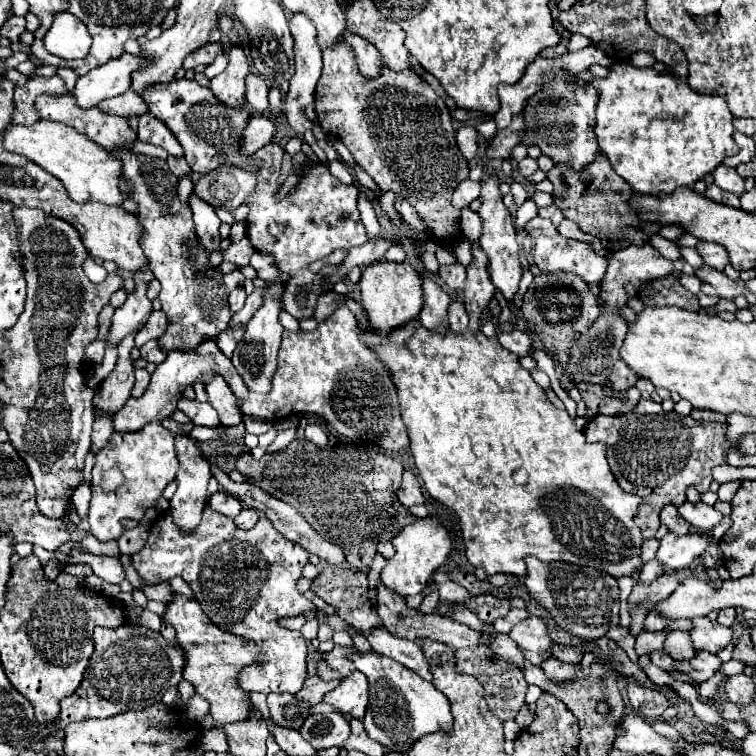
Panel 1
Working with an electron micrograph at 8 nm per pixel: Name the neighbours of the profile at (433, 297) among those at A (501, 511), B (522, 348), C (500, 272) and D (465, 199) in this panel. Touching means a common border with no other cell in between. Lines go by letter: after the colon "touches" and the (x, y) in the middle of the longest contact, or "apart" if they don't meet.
A: touches (431, 329)
B: apart
C: apart
D: apart

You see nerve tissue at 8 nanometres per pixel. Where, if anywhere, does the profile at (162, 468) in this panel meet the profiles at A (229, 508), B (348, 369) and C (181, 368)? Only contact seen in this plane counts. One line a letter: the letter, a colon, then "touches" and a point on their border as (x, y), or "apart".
A: apart
B: apart
C: touches (136, 430)

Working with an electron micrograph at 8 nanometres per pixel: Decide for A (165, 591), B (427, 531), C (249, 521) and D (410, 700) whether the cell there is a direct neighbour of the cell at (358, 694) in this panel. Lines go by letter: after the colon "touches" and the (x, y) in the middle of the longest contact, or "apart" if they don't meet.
A: apart
B: apart
C: apart
D: touches (368, 690)

